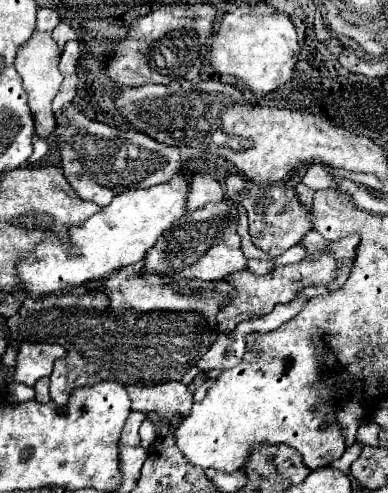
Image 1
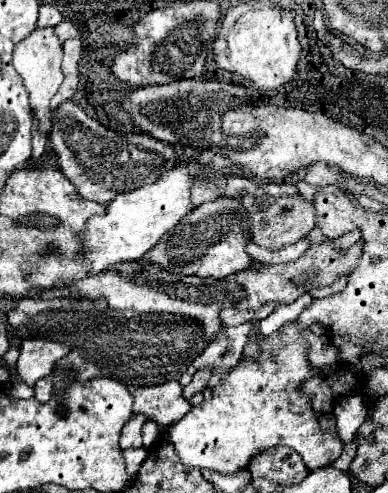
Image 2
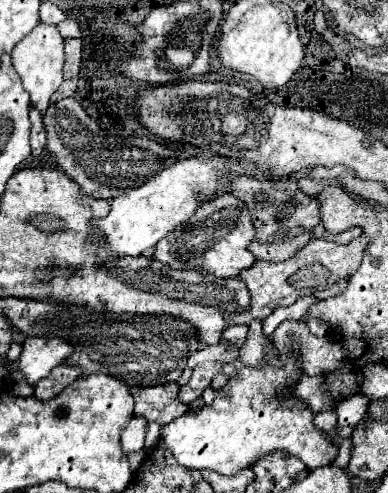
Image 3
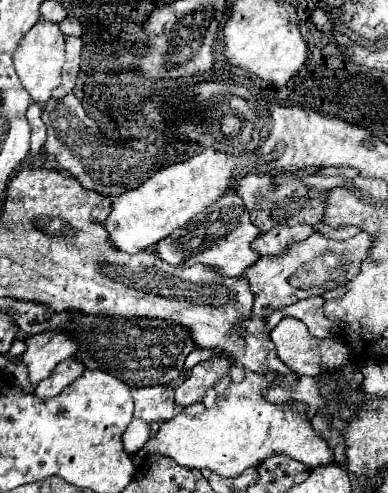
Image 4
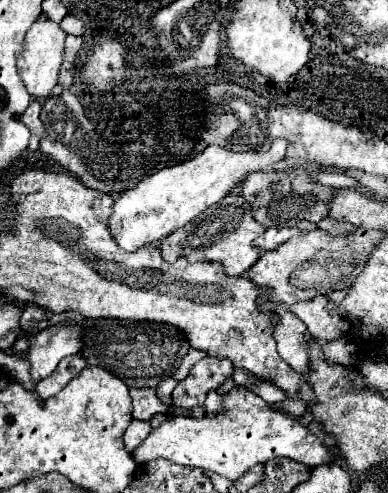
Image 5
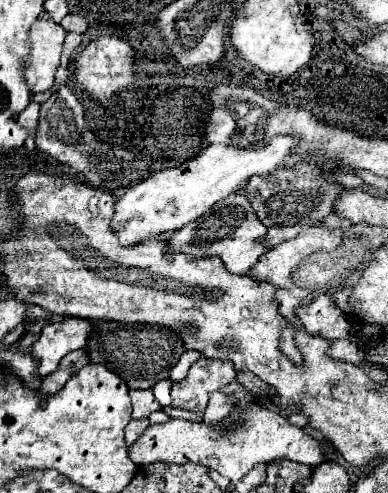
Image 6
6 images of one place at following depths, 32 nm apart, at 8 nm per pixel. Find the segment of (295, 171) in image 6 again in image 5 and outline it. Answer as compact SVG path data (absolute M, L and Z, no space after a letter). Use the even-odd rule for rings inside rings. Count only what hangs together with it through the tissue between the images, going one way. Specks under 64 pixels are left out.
M290 168L284 172L254 172L242 180L242 198L248 202L252 216L266 230L270 226L298 226L298 222L308 220L318 224L328 214L328 196L332 188L312 184L306 168Z

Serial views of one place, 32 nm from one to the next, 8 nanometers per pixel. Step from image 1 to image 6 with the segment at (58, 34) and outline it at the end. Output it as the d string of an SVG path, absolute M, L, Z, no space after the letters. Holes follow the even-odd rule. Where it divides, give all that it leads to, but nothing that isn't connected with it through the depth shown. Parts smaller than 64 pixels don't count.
M68 14L62 22L60 22L60 26L66 30L66 32L76 32L76 34L84 34L86 32L86 22L84 22L84 18L82 16L78 16L78 14Z

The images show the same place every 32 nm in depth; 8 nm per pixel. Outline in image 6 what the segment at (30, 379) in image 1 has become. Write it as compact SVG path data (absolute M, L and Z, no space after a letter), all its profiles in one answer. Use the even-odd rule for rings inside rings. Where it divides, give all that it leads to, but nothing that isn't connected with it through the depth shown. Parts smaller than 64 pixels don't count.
M70 318L44 326L32 346L32 356L38 360L36 374L42 378L52 374L66 354L84 348L84 340L88 340L88 320Z

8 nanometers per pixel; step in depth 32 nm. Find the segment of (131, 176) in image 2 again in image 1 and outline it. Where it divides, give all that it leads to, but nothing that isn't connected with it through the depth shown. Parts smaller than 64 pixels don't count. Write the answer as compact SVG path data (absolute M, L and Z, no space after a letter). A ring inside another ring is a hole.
M74 104L64 108L56 120L58 126L54 134L62 152L62 170L70 186L86 202L106 206L118 192L169 181L182 168L186 168L186 162L176 148L158 144L150 136L136 130L120 130L88 120Z

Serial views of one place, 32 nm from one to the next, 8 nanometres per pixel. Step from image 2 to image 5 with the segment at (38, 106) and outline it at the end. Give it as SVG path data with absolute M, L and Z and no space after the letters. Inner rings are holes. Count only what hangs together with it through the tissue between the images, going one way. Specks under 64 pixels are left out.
M46 18L36 20L36 24L28 30L28 34L24 38L24 48L16 56L16 66L18 66L18 74L20 74L26 90L36 100L48 98L52 88L58 84L58 72L60 72L62 56L64 56L64 38L66 38L66 34L62 32L62 28L56 22L46 20Z

